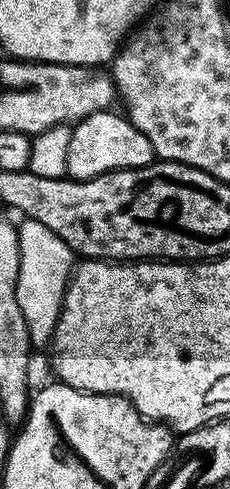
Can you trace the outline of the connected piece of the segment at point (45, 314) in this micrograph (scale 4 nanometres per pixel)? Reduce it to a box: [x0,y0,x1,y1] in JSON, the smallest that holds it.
[16,218,74,345]

